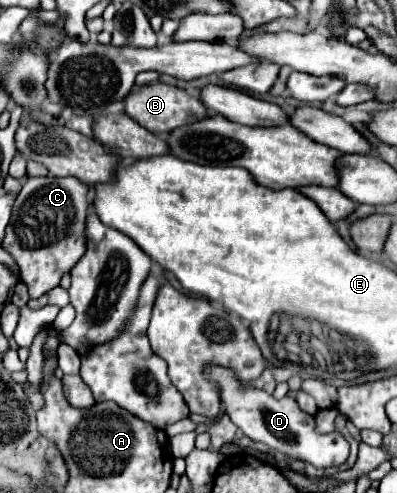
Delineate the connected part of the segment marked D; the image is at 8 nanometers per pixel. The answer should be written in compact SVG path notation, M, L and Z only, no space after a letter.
M206 365L202 373L204 373L204 377L208 381L216 383L218 393L220 393L220 401L222 401L222 407L224 407L224 413L252 441L264 443L266 447L270 447L276 453L282 453L288 459L308 461L308 463L316 465L318 469L328 467L328 465L340 465L340 463L344 463L348 459L348 453L350 453L348 441L340 433L336 433L336 431L326 433L326 435L318 435L314 431L314 417L304 413L298 407L294 397L286 395L284 399L276 401L266 391L262 391L258 387L252 387L250 383L242 383L230 367Z

